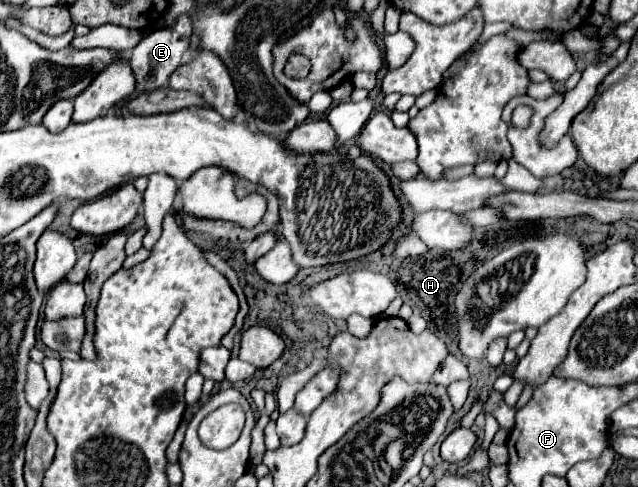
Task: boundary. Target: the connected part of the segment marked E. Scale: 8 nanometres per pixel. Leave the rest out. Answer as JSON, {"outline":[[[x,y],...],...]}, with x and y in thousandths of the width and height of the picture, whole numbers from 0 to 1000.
{"outline":[[[288,33],[273,53],[273,62],[257,62],[257,57],[254,62],[241,62],[232,74],[226,74],[216,94],[210,94],[210,103],[204,107],[204,136],[207,136],[207,148],[210,148],[210,160],[213,160],[213,181],[197,205],[213,201],[216,193],[223,193],[229,185],[245,185],[245,181],[260,177],[263,156],[288,127],[288,115],[292,115],[288,107],[295,103],[298,66],[301,66],[298,41]]]}

